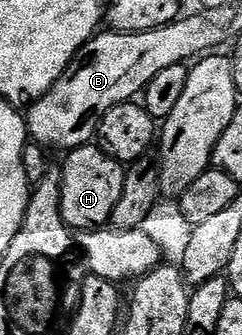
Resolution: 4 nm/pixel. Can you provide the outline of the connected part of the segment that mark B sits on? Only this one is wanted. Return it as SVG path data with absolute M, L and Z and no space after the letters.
M182 16L165 25L142 33L101 31L85 44L59 79L27 109L27 133L46 150L72 151L90 144L97 137L103 115L111 107L134 100L166 67L188 62L188 57L208 54L225 41L225 33L205 17Z

